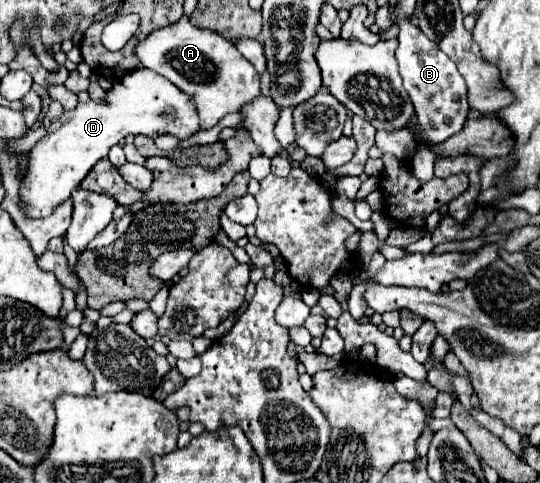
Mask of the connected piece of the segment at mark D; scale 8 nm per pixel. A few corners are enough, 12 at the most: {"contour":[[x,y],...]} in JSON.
{"contour":[[137,68],[51,120],[21,180],[49,216],[127,134],[187,140],[197,108]]}

